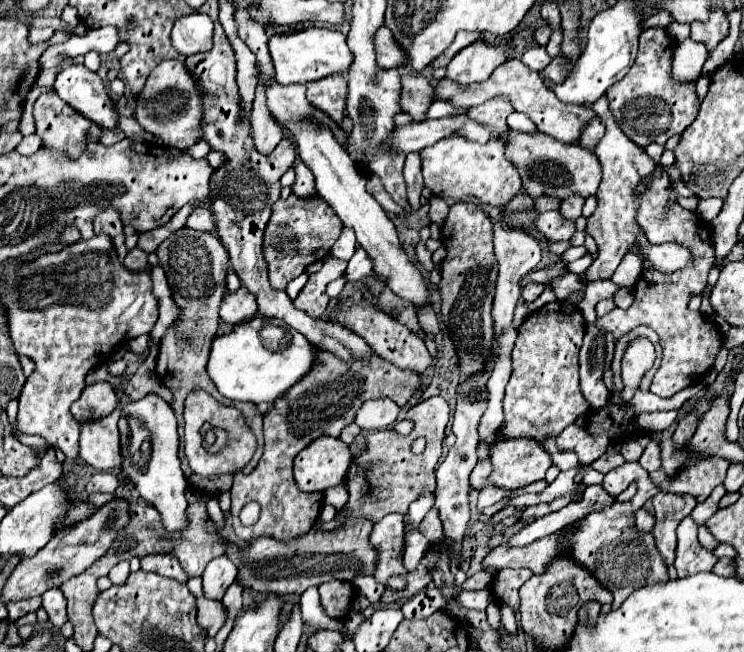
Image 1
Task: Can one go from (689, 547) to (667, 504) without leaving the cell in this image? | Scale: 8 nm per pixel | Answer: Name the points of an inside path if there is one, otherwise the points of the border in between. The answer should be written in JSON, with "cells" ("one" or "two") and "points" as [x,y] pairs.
{"cells":"two","points":[[674,565],[677,548],[676,530],[679,526],[679,523],[685,517],[690,516]]}

